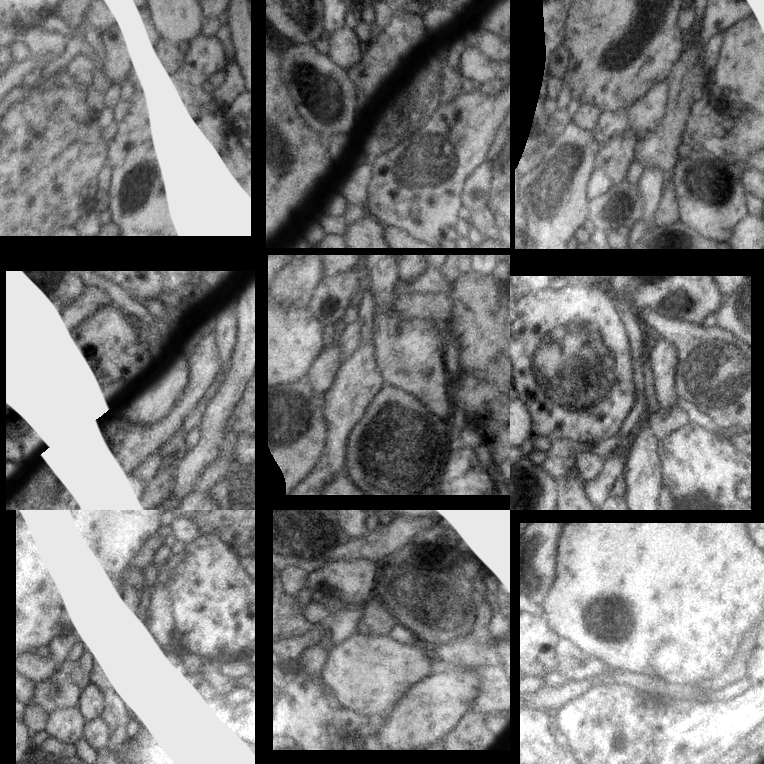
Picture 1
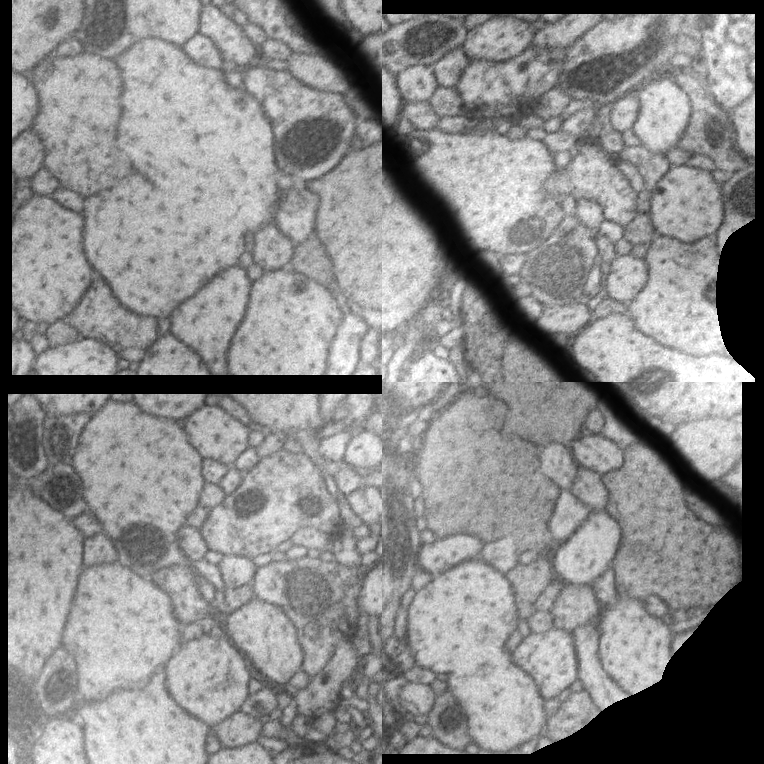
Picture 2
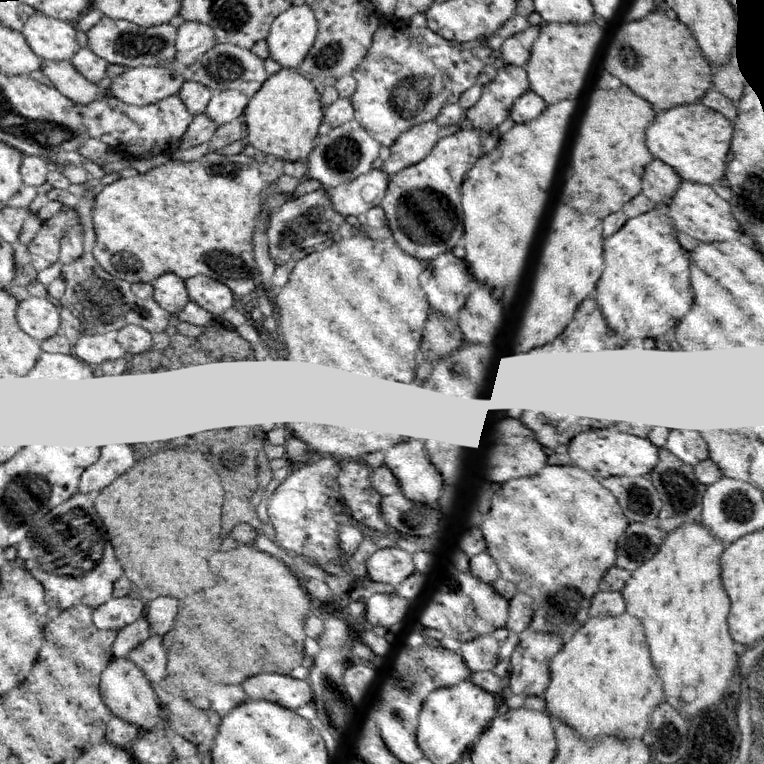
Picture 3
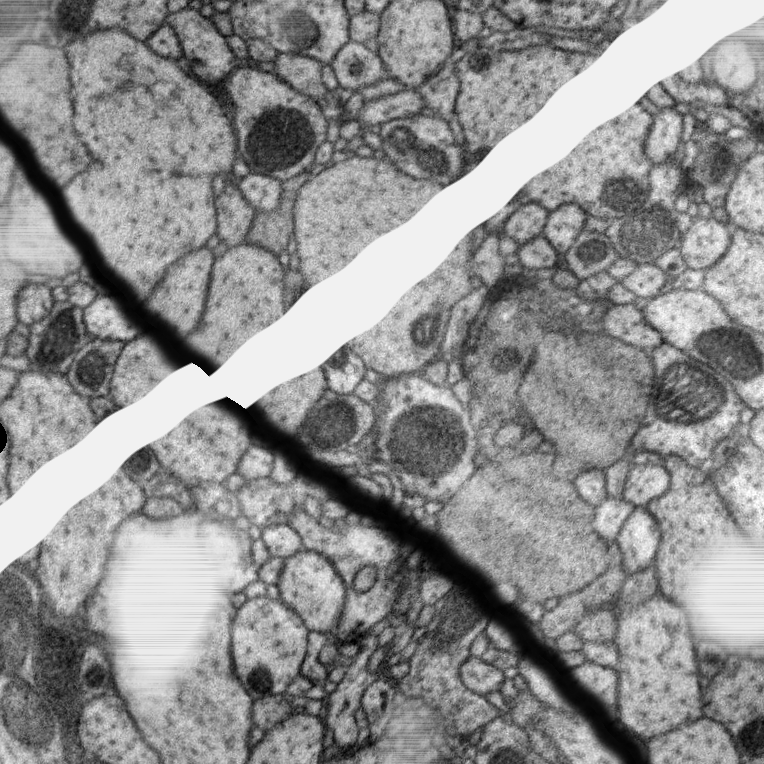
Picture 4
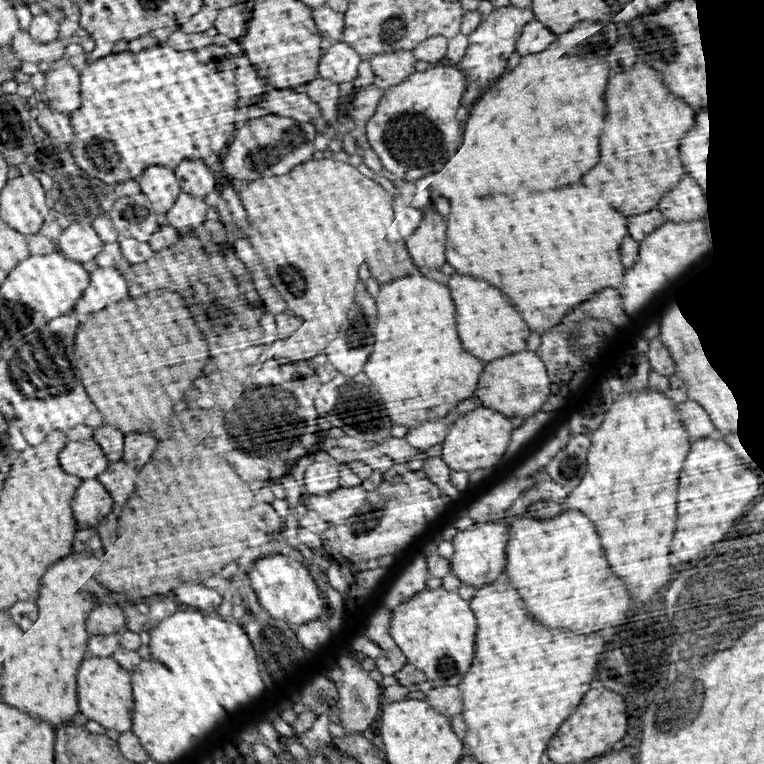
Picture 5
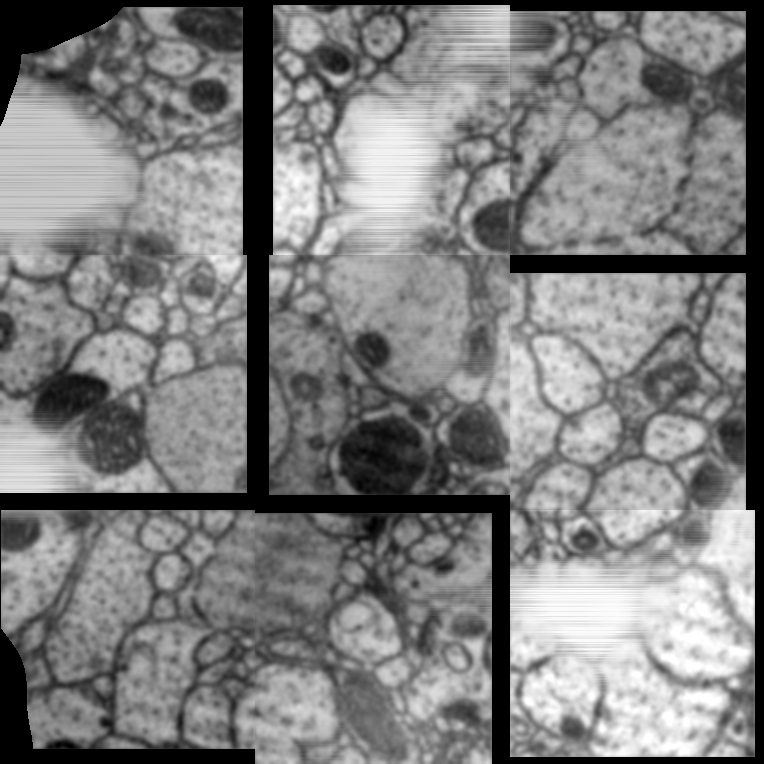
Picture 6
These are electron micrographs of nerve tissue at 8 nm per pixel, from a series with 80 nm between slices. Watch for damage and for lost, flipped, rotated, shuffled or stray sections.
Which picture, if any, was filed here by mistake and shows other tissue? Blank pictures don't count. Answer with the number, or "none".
1

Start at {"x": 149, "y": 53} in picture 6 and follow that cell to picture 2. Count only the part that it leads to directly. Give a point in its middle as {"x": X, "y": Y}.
{"x": 498, "y": 40}

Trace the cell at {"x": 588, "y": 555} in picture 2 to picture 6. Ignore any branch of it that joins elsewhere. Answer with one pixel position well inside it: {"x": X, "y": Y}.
{"x": 171, "y": 571}

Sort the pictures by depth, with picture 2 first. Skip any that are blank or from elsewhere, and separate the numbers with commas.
2, 3, 4, 5, 6

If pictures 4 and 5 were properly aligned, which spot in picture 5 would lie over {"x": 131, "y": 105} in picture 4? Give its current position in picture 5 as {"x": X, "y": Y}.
{"x": 533, "y": 134}

